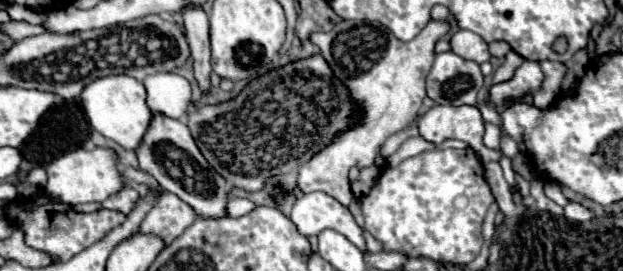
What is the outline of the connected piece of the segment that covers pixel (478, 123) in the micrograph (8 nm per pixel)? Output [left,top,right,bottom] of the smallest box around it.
[418,106,502,162]

